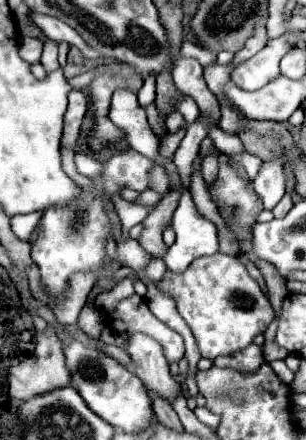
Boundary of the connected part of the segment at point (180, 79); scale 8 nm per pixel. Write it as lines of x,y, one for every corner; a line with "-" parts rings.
182,58
178,60
176,68
172,70
172,80
178,92
192,96
202,112
210,112
214,116
214,122
218,124
220,120
220,110
218,110
218,100
216,96
208,90
204,78
202,78
202,66
196,60

